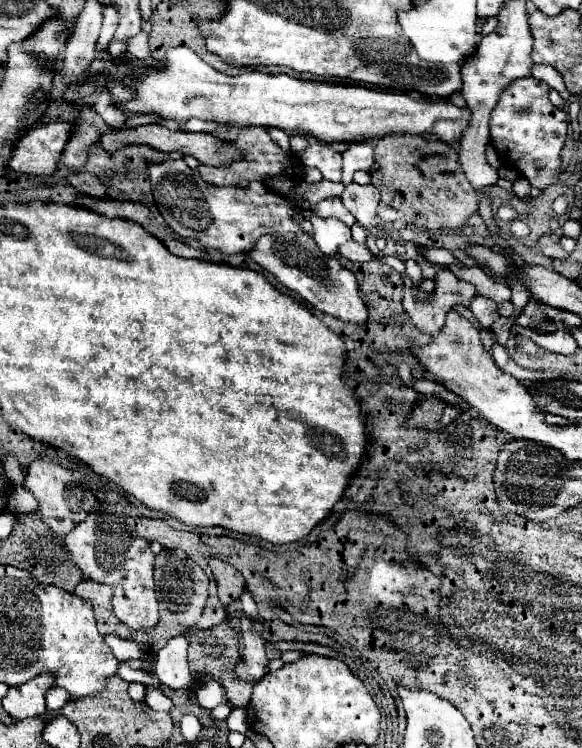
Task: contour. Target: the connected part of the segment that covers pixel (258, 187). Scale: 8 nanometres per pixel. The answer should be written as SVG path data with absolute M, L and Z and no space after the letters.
M184 159L148 165L148 173L156 207L166 225L176 235L198 241L204 249L220 249L224 255L236 255L248 251L264 233L302 233L300 225L292 219L296 209L262 181L250 181L250 187L246 189L236 185L216 187L206 183L196 169L190 169L184 163Z

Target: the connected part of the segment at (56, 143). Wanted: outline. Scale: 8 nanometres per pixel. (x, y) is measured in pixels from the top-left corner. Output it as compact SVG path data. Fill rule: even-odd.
M50 123L28 131L12 151L10 169L28 177L54 175L72 129L74 123Z

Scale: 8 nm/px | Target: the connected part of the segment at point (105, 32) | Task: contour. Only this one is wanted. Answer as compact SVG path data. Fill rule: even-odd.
M104 7L104 23L102 23L102 31L100 31L100 37L96 41L96 51L106 51L108 49L108 43L118 27L118 11L114 7Z

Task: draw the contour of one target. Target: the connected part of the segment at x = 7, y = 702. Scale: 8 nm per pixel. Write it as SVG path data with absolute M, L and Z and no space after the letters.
M38 675L18 687L10 687L6 697L2 699L2 707L14 719L28 719L28 717L42 717L46 713L46 691L54 687L54 675Z

